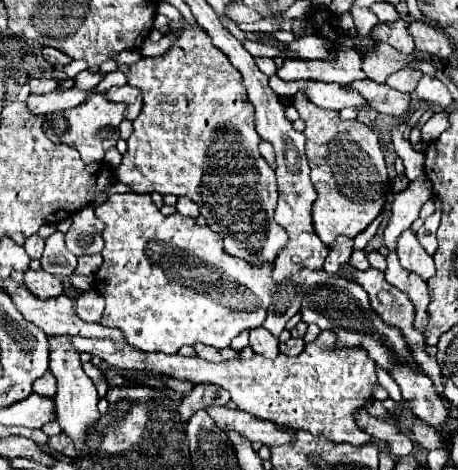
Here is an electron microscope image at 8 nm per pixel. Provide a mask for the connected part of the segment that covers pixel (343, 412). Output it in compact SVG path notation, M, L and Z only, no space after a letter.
M321 331L319 337L305 345L305 351L297 357L287 357L283 353L275 359L253 355L249 361L237 357L223 363L211 363L199 357L145 353L127 343L115 343L109 339L73 337L71 341L79 353L99 355L105 363L117 369L179 377L183 381L193 381L195 385L219 385L231 393L231 401L237 403L239 409L253 413L255 417L263 417L293 429L303 429L313 435L325 435L333 443L365 445L371 441L371 435L357 427L353 413L373 397L373 389L377 385L375 361L369 359L365 349L337 349L337 339L329 331Z

